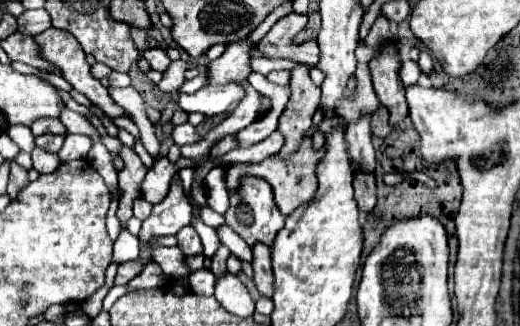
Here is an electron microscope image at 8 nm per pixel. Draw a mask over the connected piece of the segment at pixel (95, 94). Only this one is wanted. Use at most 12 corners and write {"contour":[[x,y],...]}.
{"contour":[[65,30],[35,36],[43,58],[63,70],[109,120],[129,116],[91,76],[85,52]]}

